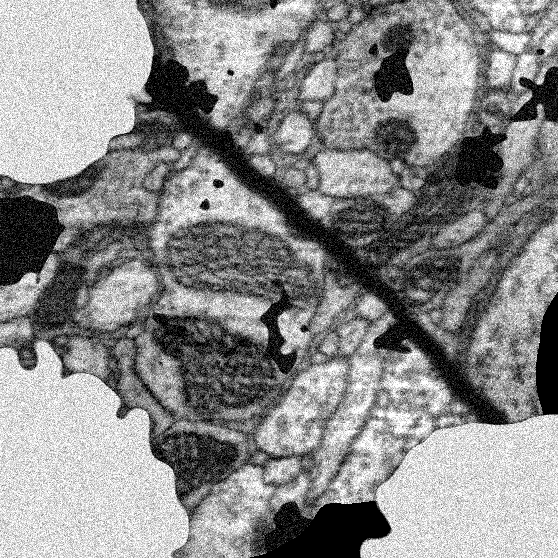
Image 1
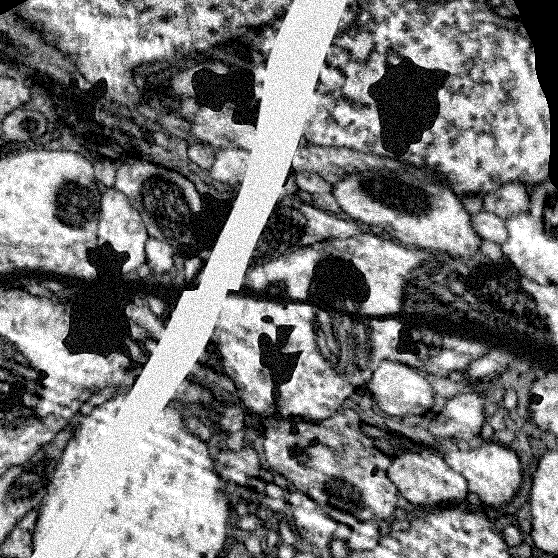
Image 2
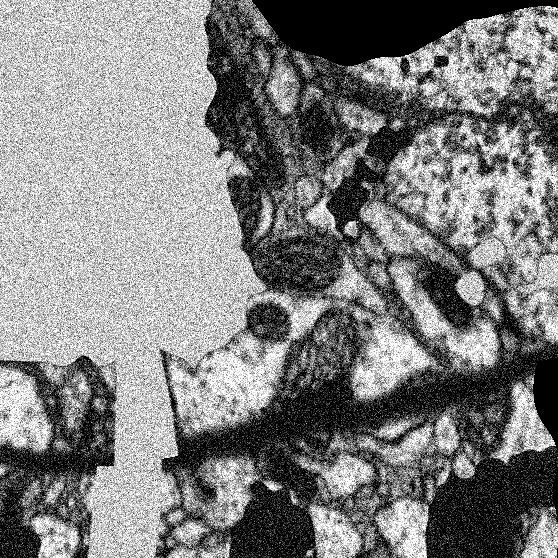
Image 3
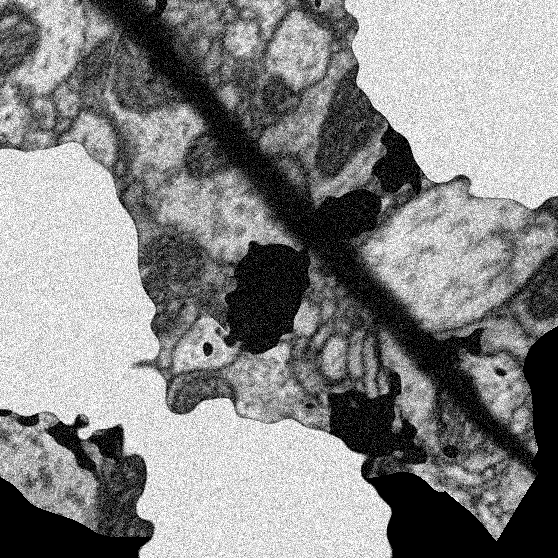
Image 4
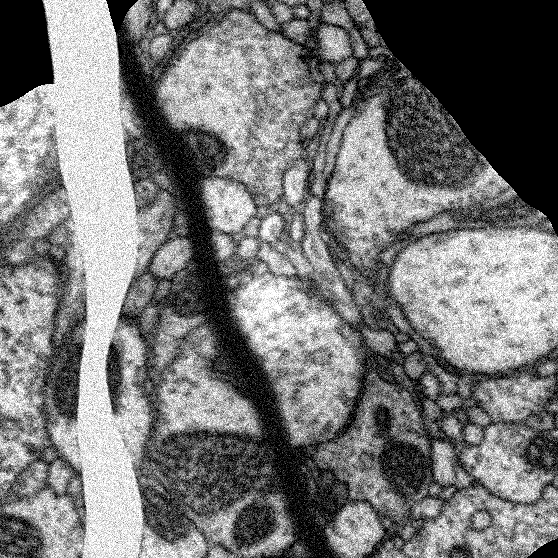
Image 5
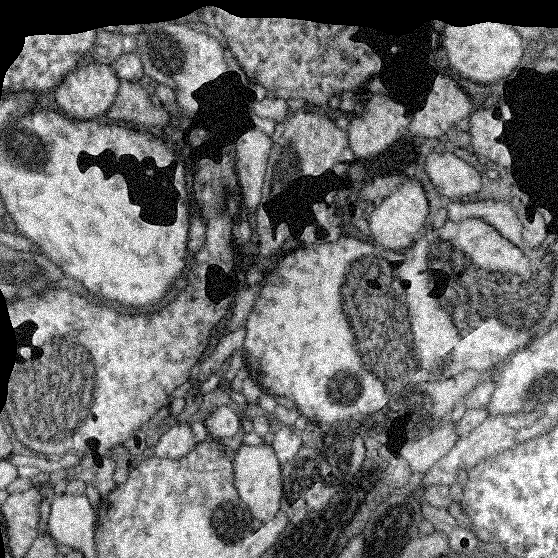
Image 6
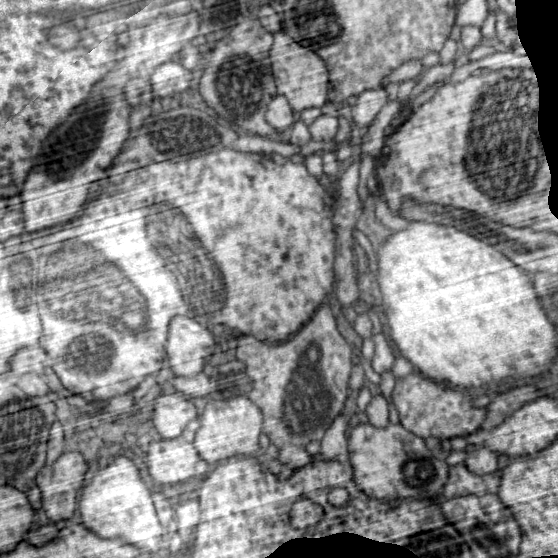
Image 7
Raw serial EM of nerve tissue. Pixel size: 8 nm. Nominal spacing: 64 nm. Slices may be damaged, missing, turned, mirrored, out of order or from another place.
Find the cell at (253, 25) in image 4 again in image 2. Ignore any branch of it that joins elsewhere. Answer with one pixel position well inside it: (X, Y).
(462, 417)

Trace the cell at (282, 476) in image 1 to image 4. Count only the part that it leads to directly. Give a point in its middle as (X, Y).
(68, 101)

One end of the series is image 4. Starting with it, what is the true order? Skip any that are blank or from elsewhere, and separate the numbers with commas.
4, 7, 5, 2, 3, 6, 1

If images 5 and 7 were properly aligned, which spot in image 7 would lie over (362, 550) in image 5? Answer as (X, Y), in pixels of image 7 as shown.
(229, 450)

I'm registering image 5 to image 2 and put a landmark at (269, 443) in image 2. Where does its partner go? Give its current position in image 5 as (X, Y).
(388, 386)

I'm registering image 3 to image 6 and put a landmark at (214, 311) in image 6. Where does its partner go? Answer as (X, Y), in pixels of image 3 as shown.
(83, 375)

